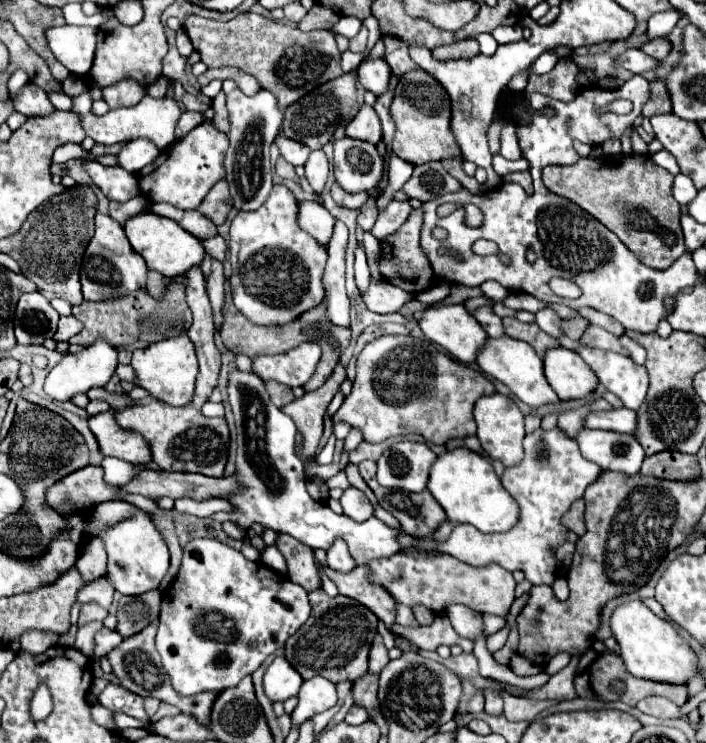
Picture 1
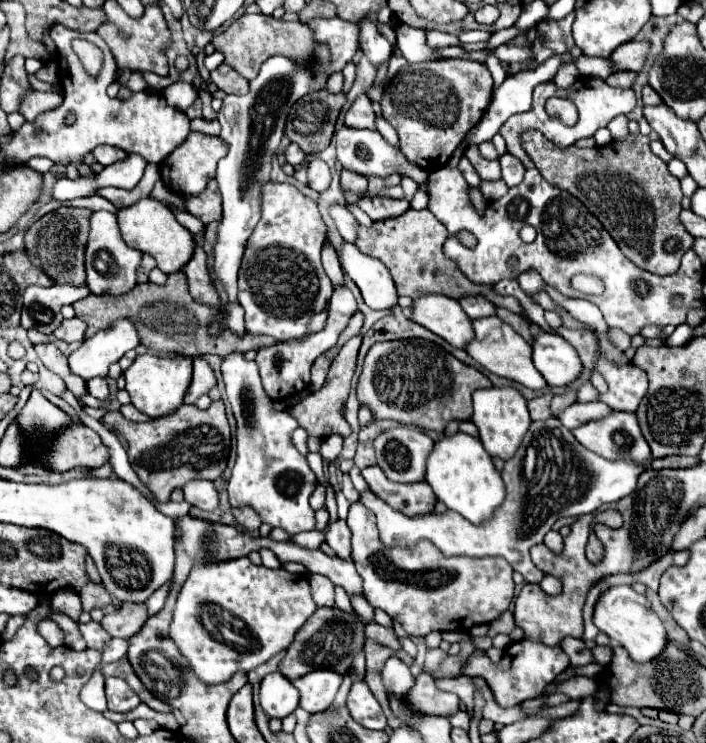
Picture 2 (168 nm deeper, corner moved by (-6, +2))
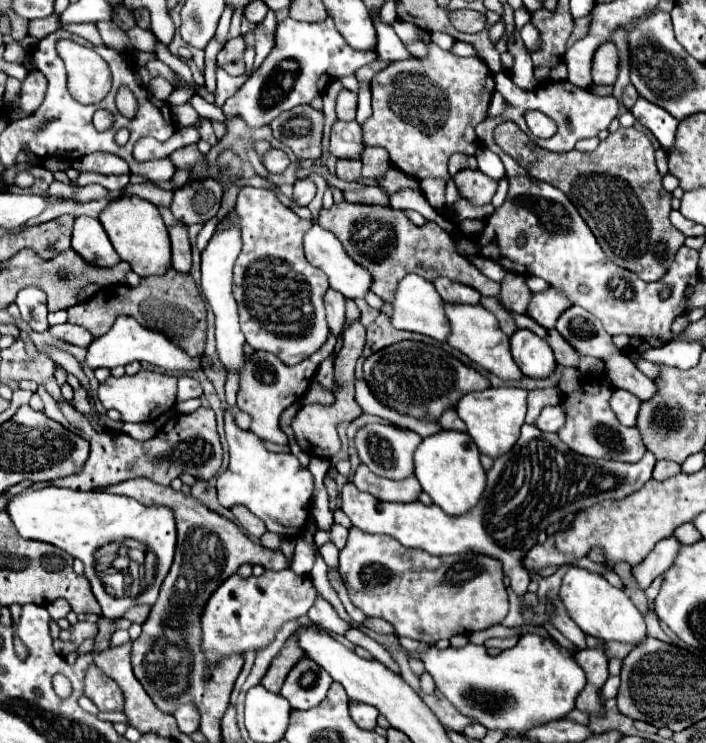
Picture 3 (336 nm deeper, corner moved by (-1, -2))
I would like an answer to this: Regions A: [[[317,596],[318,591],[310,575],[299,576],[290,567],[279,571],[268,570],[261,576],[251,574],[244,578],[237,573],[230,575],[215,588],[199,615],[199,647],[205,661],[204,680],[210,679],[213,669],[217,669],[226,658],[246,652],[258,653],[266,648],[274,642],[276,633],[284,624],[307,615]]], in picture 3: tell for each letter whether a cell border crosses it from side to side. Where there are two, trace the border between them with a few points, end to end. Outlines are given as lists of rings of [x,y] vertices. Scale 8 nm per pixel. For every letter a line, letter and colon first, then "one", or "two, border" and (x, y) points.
A: one

